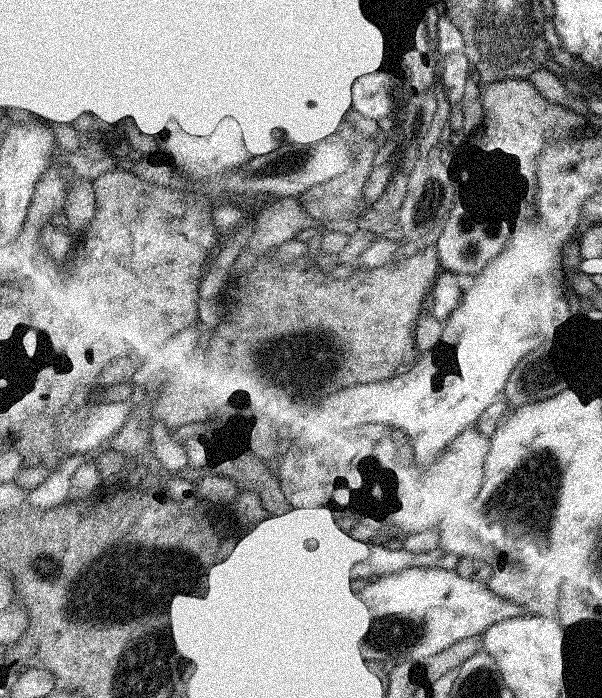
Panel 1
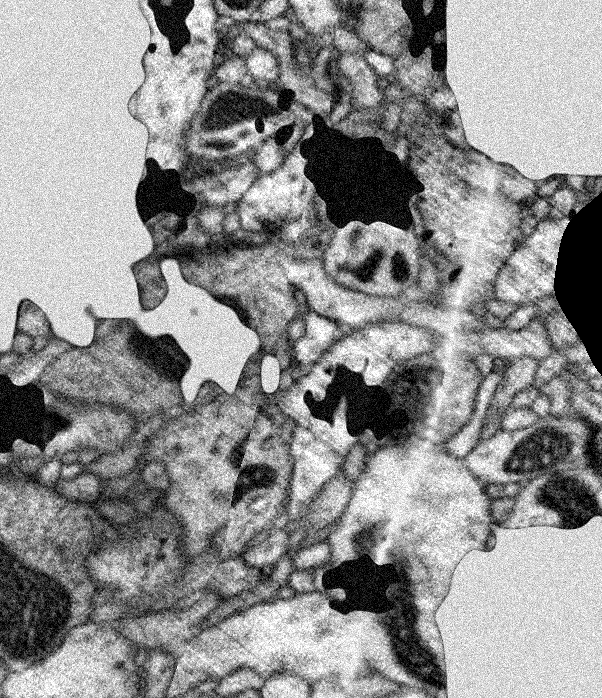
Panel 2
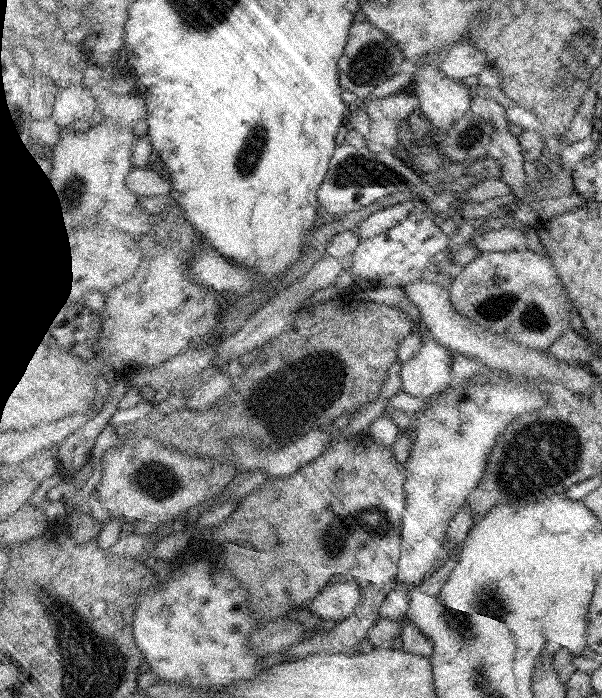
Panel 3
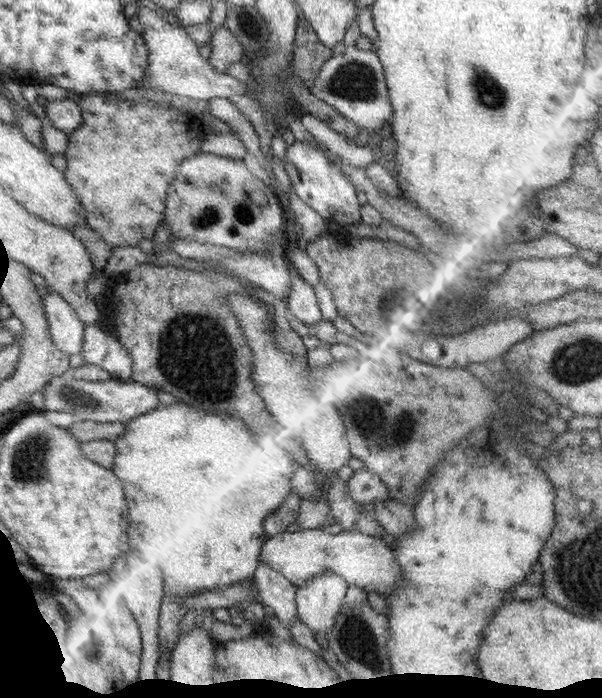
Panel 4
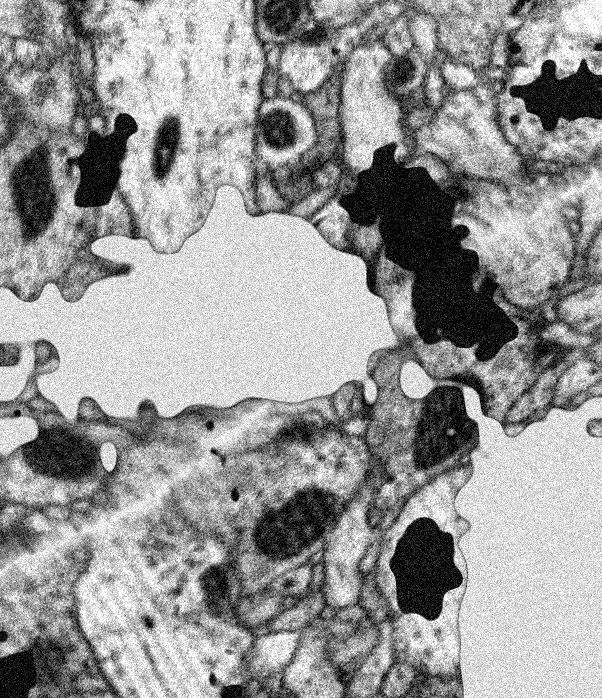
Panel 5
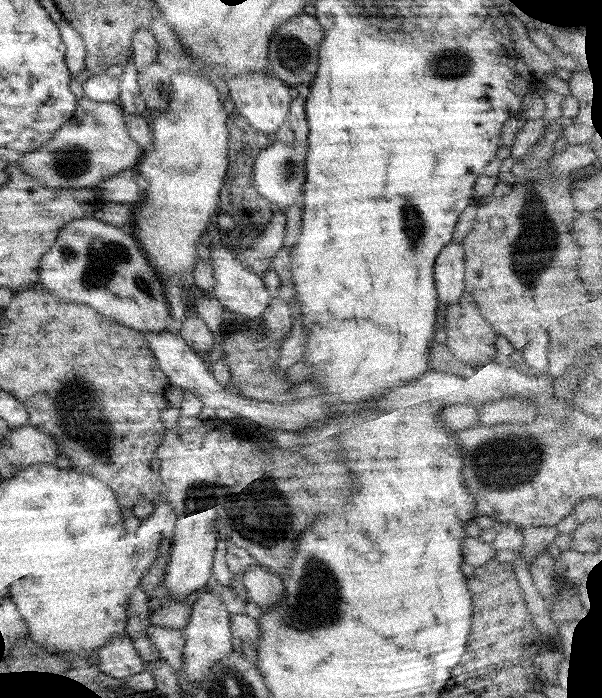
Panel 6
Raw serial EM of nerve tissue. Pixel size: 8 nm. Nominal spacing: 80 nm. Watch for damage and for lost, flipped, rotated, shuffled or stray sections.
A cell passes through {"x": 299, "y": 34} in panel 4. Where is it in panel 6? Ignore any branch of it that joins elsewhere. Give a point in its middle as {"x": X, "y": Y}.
{"x": 239, "y": 201}

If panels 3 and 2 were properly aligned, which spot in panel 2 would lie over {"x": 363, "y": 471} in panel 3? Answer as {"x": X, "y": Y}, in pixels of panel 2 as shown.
{"x": 259, "y": 438}

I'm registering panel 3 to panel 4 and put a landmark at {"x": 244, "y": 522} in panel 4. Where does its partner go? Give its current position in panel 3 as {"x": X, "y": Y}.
{"x": 450, "y": 636}

